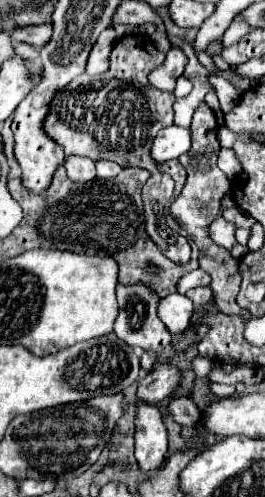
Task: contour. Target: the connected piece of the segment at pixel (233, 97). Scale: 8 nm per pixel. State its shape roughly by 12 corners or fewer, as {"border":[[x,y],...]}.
{"border":[[217,75],[209,77],[224,114],[238,103],[234,86]]}

